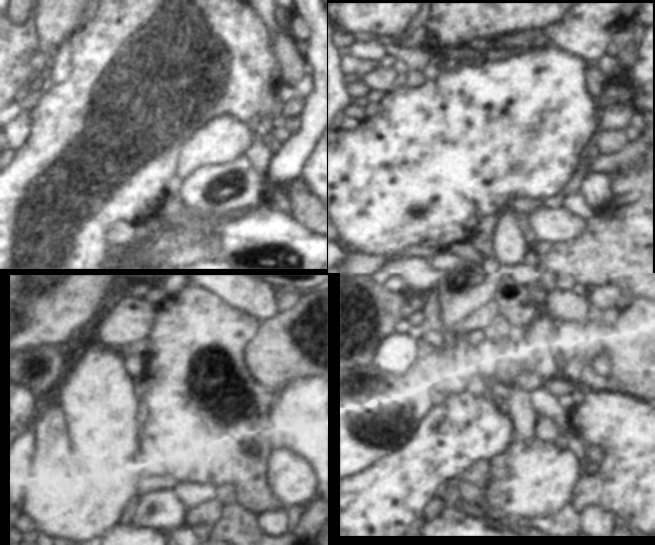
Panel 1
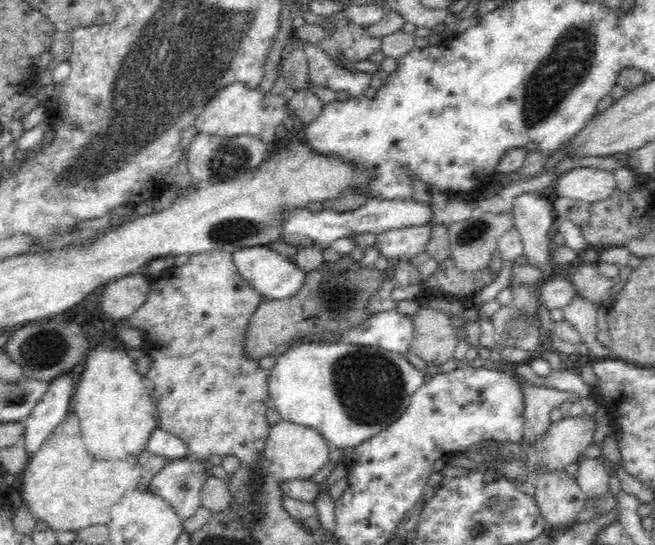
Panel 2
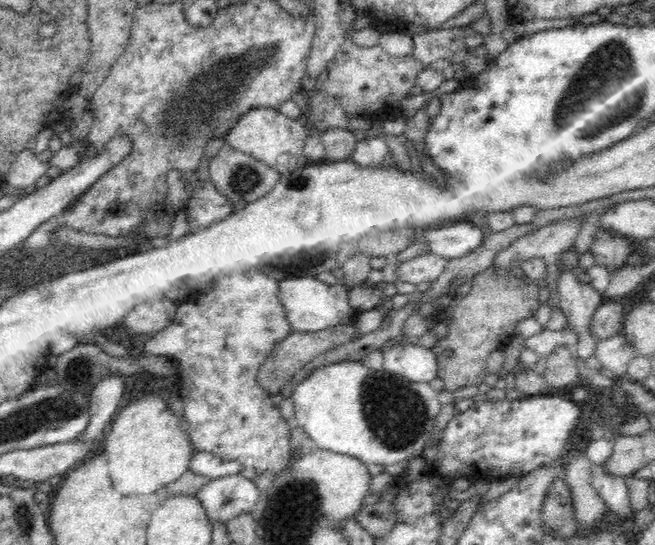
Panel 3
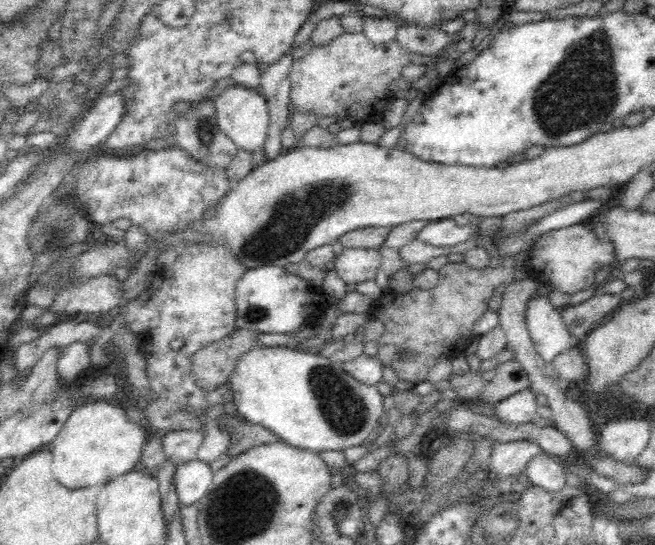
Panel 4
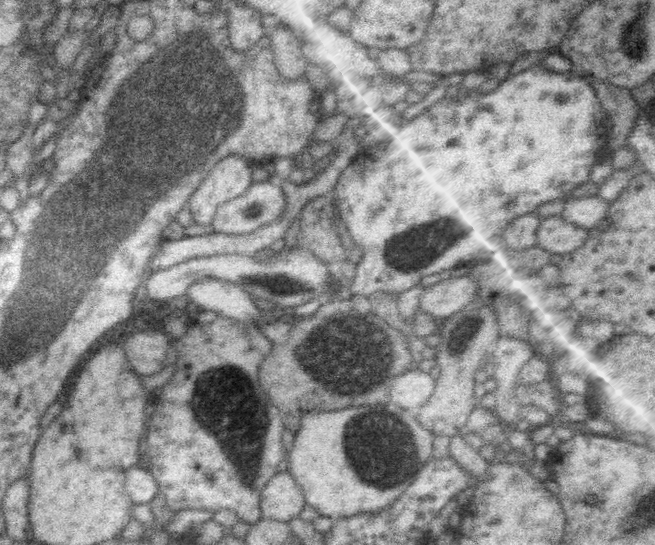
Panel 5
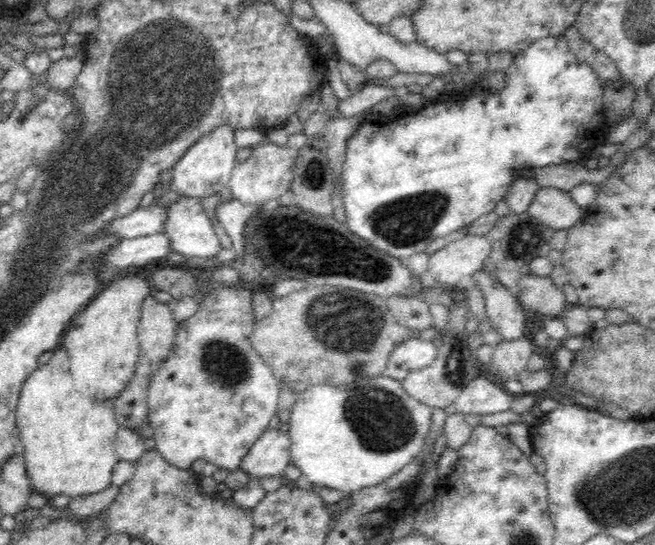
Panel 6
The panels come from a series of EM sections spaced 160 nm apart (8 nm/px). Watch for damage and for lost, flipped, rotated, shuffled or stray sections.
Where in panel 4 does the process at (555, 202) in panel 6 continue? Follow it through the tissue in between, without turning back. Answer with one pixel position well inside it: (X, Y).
(639, 234)

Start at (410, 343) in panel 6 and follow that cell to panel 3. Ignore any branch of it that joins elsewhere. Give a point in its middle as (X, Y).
(418, 363)

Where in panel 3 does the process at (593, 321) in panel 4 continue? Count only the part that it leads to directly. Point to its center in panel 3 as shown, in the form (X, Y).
(607, 321)

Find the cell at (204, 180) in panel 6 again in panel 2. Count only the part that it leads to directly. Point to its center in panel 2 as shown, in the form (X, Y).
(236, 112)

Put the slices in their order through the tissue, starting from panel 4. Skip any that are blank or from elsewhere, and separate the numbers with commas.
4, 3, 2, 1, 5, 6

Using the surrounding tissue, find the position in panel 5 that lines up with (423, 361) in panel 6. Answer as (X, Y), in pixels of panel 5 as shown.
(430, 395)

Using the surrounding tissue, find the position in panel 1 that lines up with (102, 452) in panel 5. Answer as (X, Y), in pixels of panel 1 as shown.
(95, 435)

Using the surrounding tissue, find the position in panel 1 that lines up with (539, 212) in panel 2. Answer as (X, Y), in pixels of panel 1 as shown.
(524, 252)

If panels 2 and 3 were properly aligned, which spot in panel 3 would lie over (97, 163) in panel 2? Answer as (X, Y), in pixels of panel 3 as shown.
(122, 195)

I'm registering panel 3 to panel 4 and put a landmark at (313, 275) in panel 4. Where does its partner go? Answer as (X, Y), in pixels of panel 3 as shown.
(356, 279)

